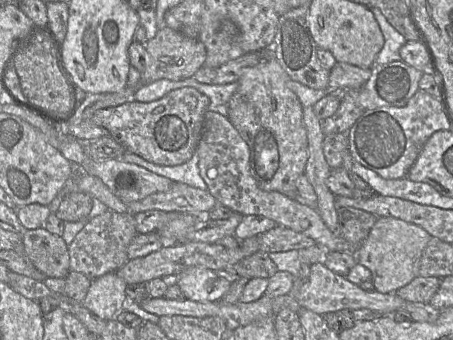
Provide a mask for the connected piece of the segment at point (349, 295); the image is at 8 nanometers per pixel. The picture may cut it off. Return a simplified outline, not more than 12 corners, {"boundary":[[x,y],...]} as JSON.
{"boundary":[[322,261],[296,295],[321,316],[343,309],[403,311],[395,293],[364,291]]}

